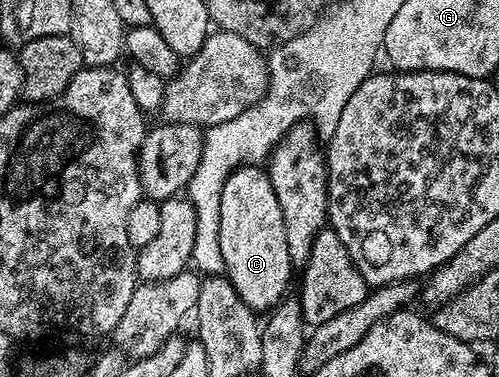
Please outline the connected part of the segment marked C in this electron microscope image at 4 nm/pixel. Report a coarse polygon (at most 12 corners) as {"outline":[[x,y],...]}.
{"outline":[[268,171],[221,192],[226,281],[256,312],[288,293],[293,263]]}

